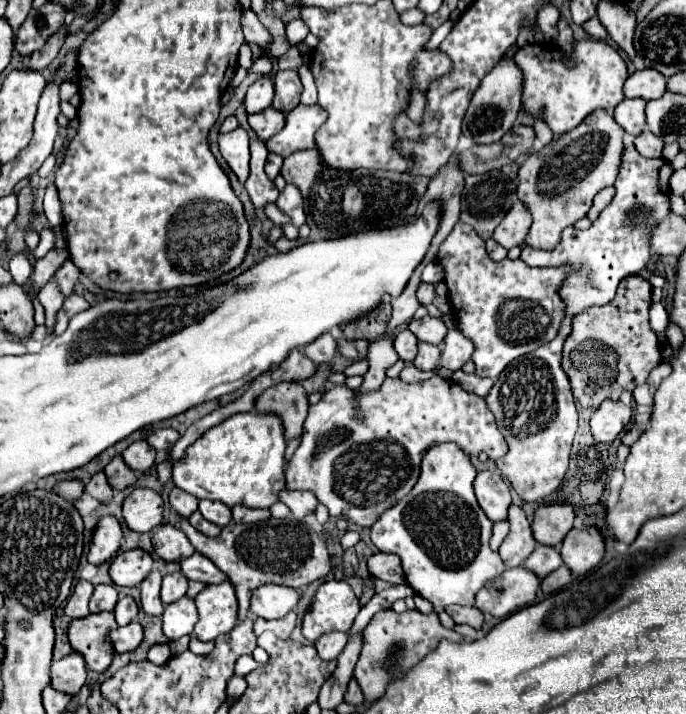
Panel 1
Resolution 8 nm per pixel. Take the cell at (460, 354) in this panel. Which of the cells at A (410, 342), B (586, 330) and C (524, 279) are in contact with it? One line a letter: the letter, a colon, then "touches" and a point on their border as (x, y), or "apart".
A: apart
B: apart
C: touches (469, 339)

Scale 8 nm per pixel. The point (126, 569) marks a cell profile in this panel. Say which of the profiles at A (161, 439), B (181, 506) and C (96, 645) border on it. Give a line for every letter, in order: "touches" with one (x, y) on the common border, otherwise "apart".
A: apart
B: apart
C: apart

